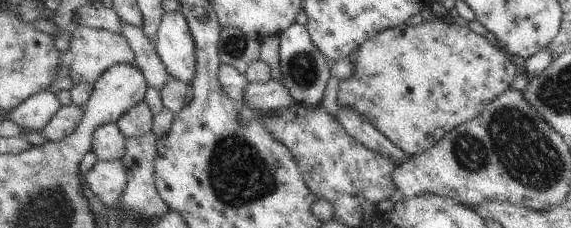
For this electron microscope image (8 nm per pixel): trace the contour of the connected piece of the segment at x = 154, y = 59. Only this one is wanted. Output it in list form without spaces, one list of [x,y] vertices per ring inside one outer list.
[[[123,22],[121,34],[133,49],[136,65],[143,73],[148,87],[153,87],[157,91],[165,89],[169,75],[157,54],[154,42],[145,35],[142,29],[125,22]]]

